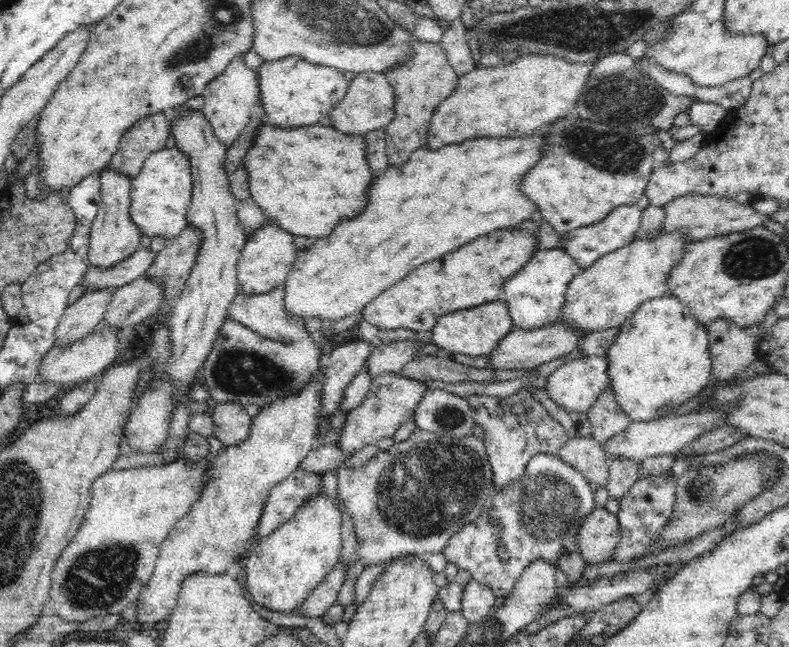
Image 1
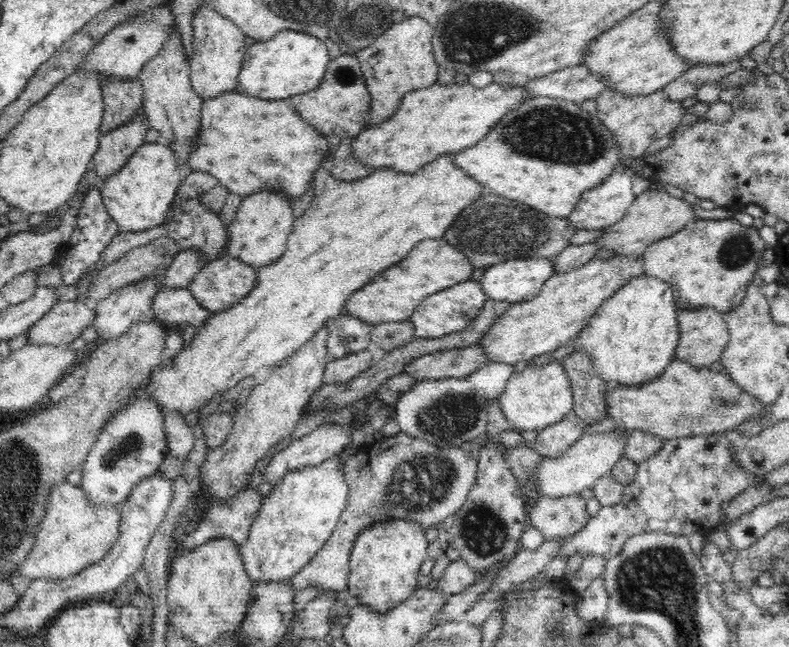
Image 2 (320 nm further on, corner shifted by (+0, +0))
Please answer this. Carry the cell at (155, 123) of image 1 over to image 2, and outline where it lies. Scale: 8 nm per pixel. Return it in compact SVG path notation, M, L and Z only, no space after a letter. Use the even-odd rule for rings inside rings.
M102 77L99 82L104 99L101 134L108 134L122 124L132 122L138 115L144 115L143 86L136 80Z

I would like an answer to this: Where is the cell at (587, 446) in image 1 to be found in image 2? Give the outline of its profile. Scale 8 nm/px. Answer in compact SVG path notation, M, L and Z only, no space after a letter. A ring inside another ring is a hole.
M572 410L558 422L543 428L532 450L542 457L558 458L582 436L586 427L586 422Z

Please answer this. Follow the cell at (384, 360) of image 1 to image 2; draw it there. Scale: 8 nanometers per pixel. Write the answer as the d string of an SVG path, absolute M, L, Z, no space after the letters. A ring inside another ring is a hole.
M367 349L329 360L324 367L322 382L326 384L349 381L372 365L372 354Z

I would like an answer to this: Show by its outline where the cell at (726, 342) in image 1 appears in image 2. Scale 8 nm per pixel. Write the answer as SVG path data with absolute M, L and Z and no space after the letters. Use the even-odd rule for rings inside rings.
M712 307L678 310L679 343L675 358L696 368L719 361L728 344L729 332L723 313Z

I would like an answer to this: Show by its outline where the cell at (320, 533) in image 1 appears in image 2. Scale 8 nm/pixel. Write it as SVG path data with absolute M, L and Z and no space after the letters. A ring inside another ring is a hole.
M340 455L288 472L280 483L274 484L272 492L264 496L248 539L239 546L250 578L260 583L280 582L299 573L332 536L332 530L347 506L348 496L349 487L340 465Z

